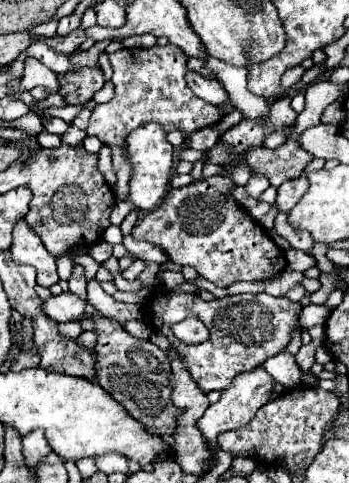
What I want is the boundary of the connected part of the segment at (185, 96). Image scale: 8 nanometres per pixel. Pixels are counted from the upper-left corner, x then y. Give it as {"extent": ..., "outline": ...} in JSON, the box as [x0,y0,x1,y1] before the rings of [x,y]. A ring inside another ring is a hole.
{"extent":[87,46,225,146],"outline":[[[177,46],[123,48],[109,54],[109,62],[113,66],[111,80],[115,84],[115,96],[105,104],[95,106],[87,128],[87,134],[97,136],[103,144],[125,146],[125,138],[147,122],[161,124],[165,132],[181,130],[183,134],[191,134],[205,126],[217,126],[225,116],[223,108],[203,102],[189,90],[185,82],[187,56]]]}

